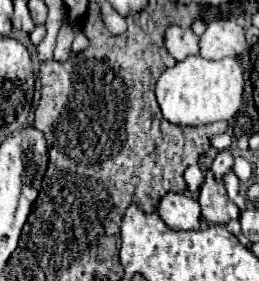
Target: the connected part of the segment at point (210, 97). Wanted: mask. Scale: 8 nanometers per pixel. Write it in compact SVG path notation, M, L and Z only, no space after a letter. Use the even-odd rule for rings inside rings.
M187 56L173 68L167 68L157 80L157 102L163 118L179 126L201 126L233 118L241 108L243 68L237 58L205 60L201 56Z

